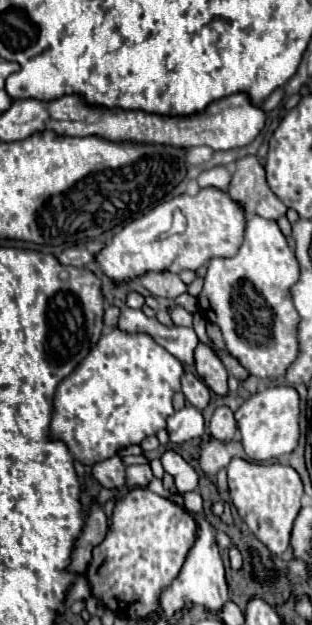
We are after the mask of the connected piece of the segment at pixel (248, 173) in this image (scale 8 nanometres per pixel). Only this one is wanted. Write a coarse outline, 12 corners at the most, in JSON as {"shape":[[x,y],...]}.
{"shape":[[256,156],[236,160],[228,194],[246,214],[278,220],[288,210]]}

